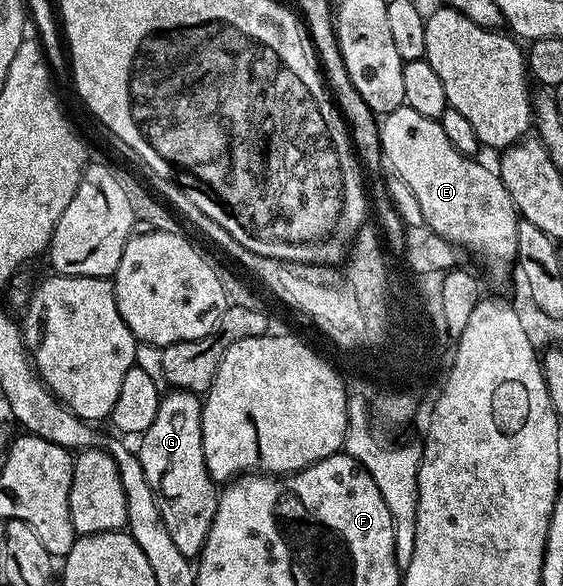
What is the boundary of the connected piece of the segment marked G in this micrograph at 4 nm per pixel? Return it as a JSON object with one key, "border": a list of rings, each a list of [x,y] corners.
{"border":[[[167,391],[160,402],[160,410],[156,410],[156,422],[152,422],[152,426],[148,426],[148,430],[142,433],[140,443],[142,445],[136,448],[138,461],[140,466],[144,466],[144,478],[148,478],[148,486],[152,486],[156,494],[164,526],[168,526],[168,534],[172,534],[172,542],[176,542],[180,554],[197,558],[202,553],[208,532],[212,530],[220,495],[219,485],[208,474],[208,466],[204,462],[202,400],[192,392]]]}

